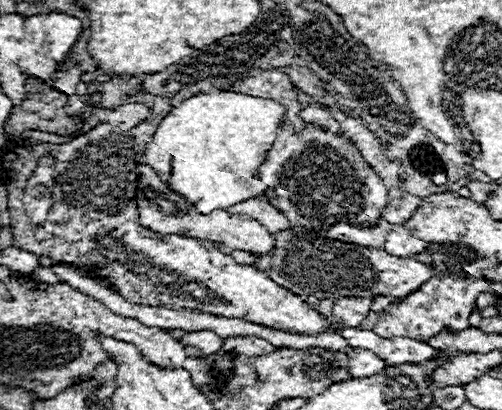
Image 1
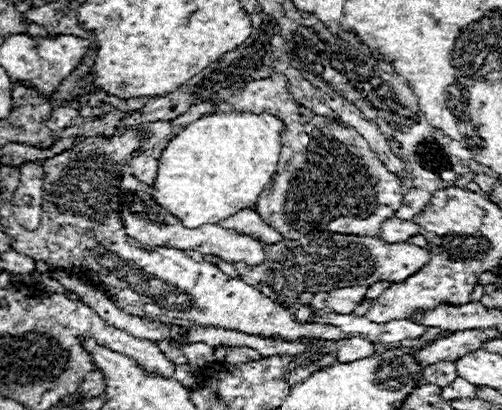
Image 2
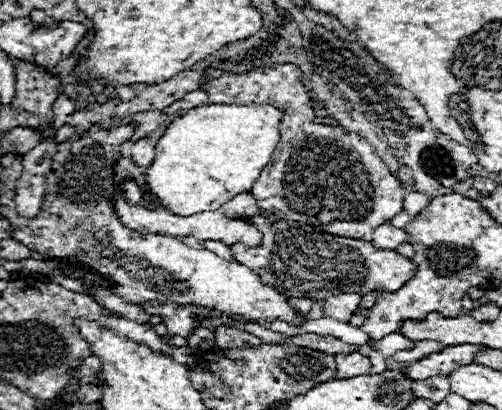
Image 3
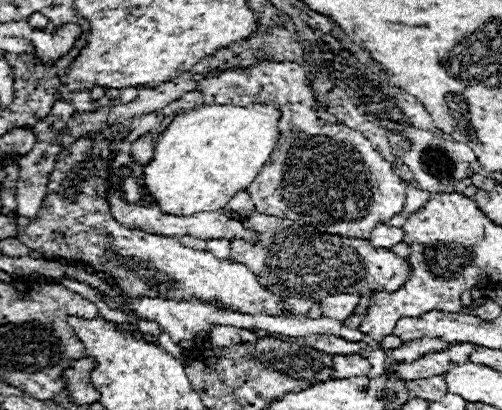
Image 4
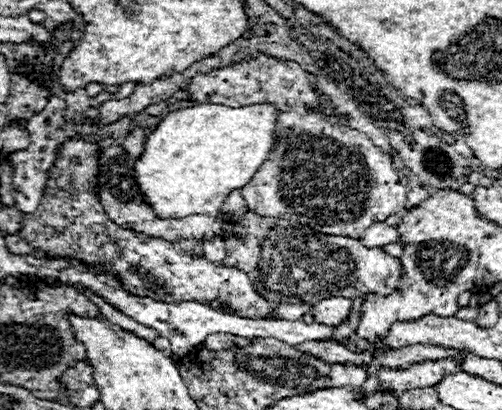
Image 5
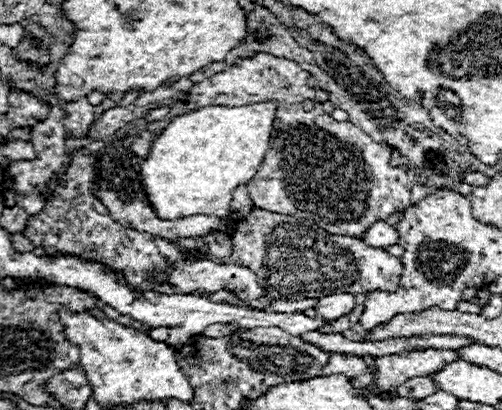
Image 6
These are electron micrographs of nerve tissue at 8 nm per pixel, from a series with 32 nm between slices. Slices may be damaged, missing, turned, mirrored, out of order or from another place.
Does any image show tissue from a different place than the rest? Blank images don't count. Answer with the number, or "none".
none

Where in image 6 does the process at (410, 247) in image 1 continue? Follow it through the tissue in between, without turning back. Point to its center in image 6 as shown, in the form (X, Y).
(381, 235)

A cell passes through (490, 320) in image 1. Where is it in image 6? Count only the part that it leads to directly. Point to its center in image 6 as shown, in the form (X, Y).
(495, 306)

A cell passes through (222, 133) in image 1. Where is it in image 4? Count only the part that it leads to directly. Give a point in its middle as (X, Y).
(207, 156)

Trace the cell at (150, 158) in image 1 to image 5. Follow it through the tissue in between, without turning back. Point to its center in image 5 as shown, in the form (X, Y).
(135, 145)

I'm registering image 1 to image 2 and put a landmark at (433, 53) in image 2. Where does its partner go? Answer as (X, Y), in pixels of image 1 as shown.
(424, 61)

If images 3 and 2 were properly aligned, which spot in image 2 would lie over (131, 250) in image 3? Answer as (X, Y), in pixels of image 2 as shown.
(135, 261)

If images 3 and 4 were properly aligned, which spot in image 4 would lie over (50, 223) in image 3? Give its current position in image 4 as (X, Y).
(50, 223)

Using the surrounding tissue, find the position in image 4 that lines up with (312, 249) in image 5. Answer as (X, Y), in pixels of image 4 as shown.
(317, 249)

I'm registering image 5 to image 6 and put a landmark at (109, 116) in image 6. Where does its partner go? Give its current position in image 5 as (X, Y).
(105, 110)

